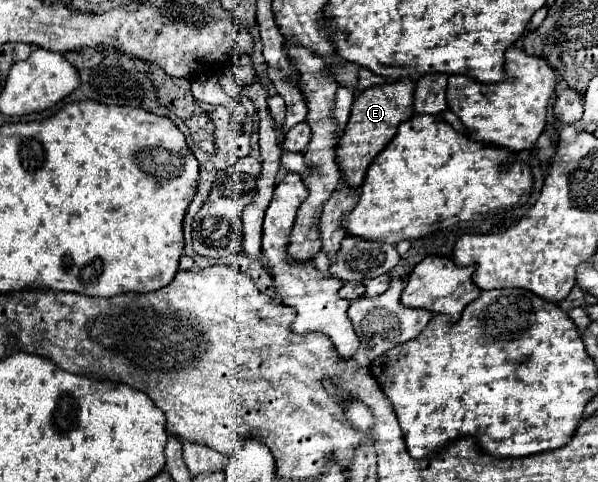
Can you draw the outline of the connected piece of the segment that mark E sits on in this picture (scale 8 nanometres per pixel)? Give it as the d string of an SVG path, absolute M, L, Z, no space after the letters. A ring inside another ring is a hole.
M401 78L391 84L371 86L355 98L347 128L343 130L337 148L339 166L343 166L343 174L347 174L347 182L351 182L351 186L359 186L363 182L369 164L387 146L387 142L391 142L397 126L413 116L413 94L415 82L411 78Z

